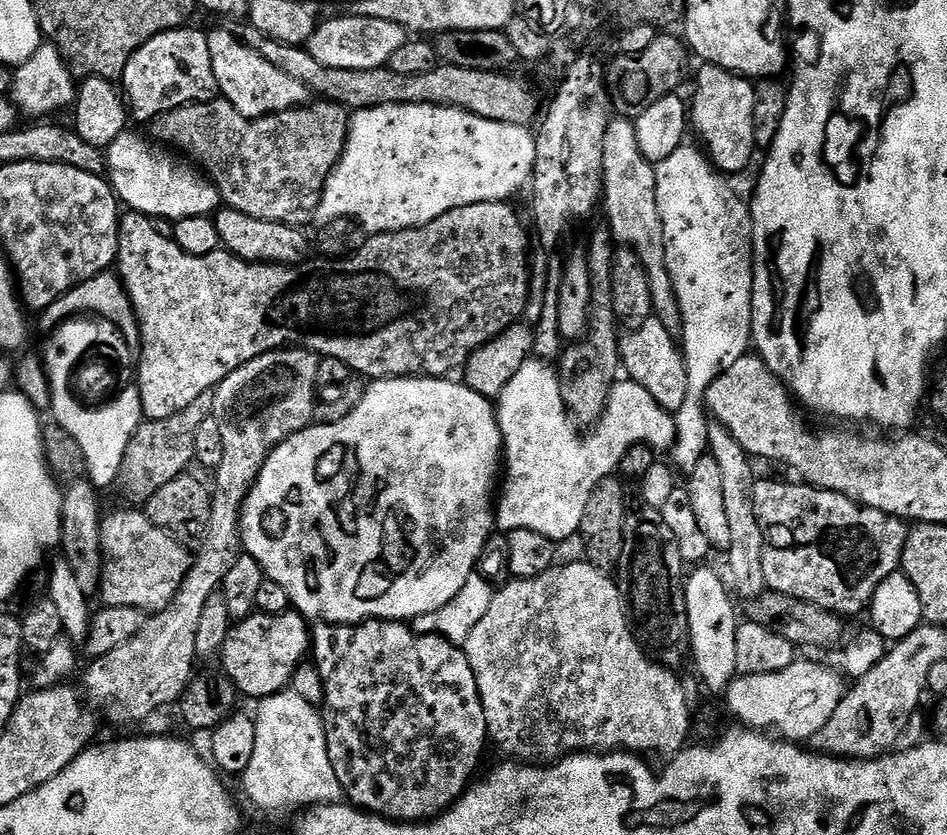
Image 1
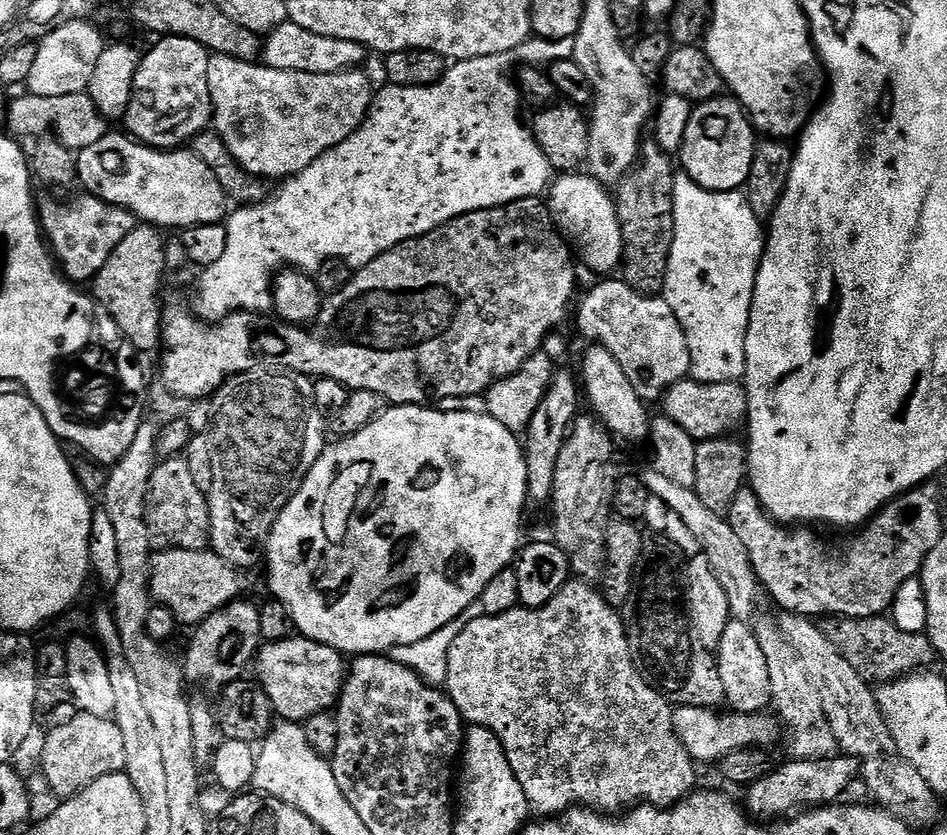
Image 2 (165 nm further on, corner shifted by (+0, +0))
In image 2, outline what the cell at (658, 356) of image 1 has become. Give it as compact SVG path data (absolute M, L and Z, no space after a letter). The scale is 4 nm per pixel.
M604 278L596 284L579 301L580 313L576 316L576 324L584 336L596 336L602 347L610 350L614 358L626 370L626 378L630 378L630 386L638 390L640 397L646 402L659 401L669 388L673 388L679 380L691 373L690 350L686 346L686 334L670 306L659 295L645 294L634 290L620 278Z

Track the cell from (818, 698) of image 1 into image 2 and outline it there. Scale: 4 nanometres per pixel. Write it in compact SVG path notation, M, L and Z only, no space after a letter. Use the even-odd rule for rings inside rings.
M679 705L673 713L676 733L693 760L701 765L715 765L724 756L739 748L753 746L771 746L781 743L782 724L775 715L770 714L745 714L735 710L728 710L723 716L723 711L714 708L695 708L694 706ZM704 763L704 764L703 764Z

